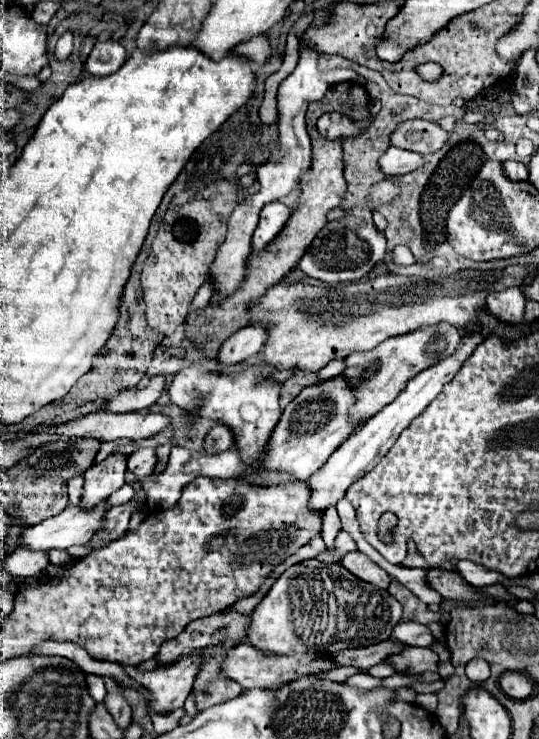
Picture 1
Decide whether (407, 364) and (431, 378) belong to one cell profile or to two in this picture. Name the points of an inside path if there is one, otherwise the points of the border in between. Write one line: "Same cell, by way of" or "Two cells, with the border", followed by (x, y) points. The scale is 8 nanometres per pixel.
Two cells, with the border (379, 411), (398, 397), (411, 378), (437, 365), (440, 361), (454, 356), (454, 353), (457, 353), (461, 346), (463, 335)

